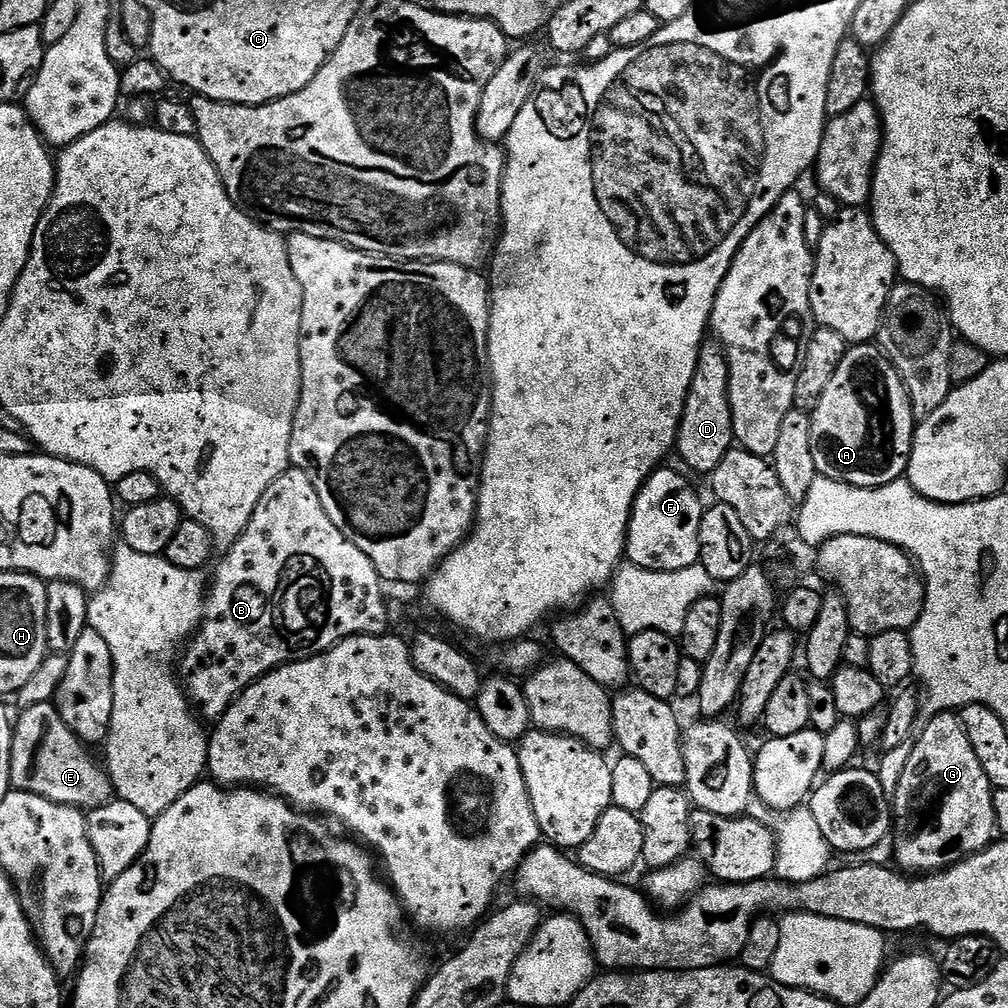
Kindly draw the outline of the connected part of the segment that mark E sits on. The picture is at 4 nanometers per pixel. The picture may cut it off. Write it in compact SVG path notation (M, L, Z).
M55 703L30 706L15 717L12 730L12 757L10 774L12 788L29 792L50 802L71 808L91 810L101 808L113 799L112 780L99 759L92 760L89 749L62 722Z

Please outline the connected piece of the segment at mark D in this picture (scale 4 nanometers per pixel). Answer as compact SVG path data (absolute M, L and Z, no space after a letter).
M708 338L700 345L698 366L694 366L694 378L686 394L675 451L682 462L686 462L689 473L711 474L733 448L735 439L734 418L730 410L730 366L724 357L724 349L715 339Z

